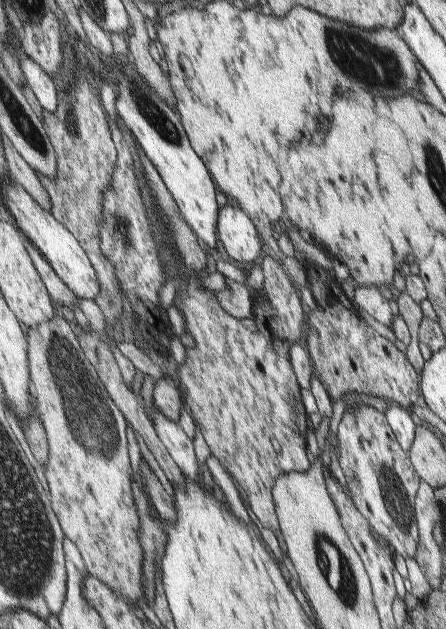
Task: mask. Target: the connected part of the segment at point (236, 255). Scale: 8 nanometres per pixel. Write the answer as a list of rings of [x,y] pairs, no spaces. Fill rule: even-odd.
[[[220,206],[217,238],[228,257],[249,267],[263,248],[250,219],[236,206]]]

